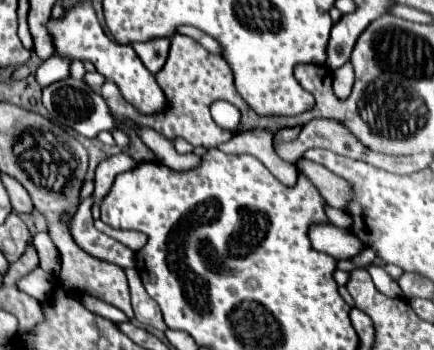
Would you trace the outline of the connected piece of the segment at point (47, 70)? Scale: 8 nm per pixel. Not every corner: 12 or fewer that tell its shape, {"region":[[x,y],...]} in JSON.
{"region":[[53,54],[35,72],[45,88],[69,76],[69,58]]}

